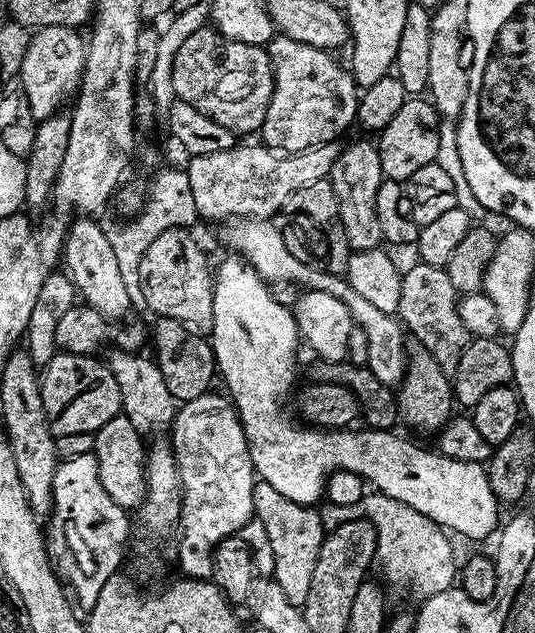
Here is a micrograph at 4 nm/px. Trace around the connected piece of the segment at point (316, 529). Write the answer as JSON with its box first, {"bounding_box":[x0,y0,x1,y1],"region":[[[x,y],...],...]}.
{"bounding_box":[254,479,327,607],"region":[[[258,479],[254,482],[254,517],[264,523],[272,543],[273,584],[284,591],[288,603],[299,607],[305,605],[312,584],[312,570],[316,568],[316,559],[320,559],[320,547],[327,534],[323,514],[317,508],[284,499],[272,483]]]}

